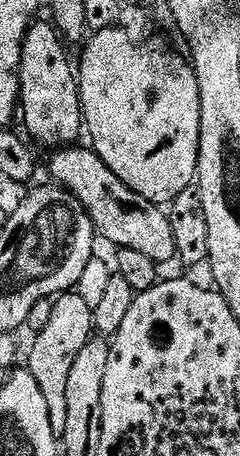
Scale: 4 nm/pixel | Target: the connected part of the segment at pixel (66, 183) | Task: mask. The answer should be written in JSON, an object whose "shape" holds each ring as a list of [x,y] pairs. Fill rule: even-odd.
{"shape":[[[71,146],[55,151],[50,160],[50,176],[55,185],[70,192],[84,206],[92,218],[95,233],[102,236],[115,249],[137,250],[140,254],[152,258],[159,266],[177,257],[176,240],[172,238],[170,217],[165,207],[140,198],[127,184],[120,182],[112,170],[94,153],[93,147]]]}

